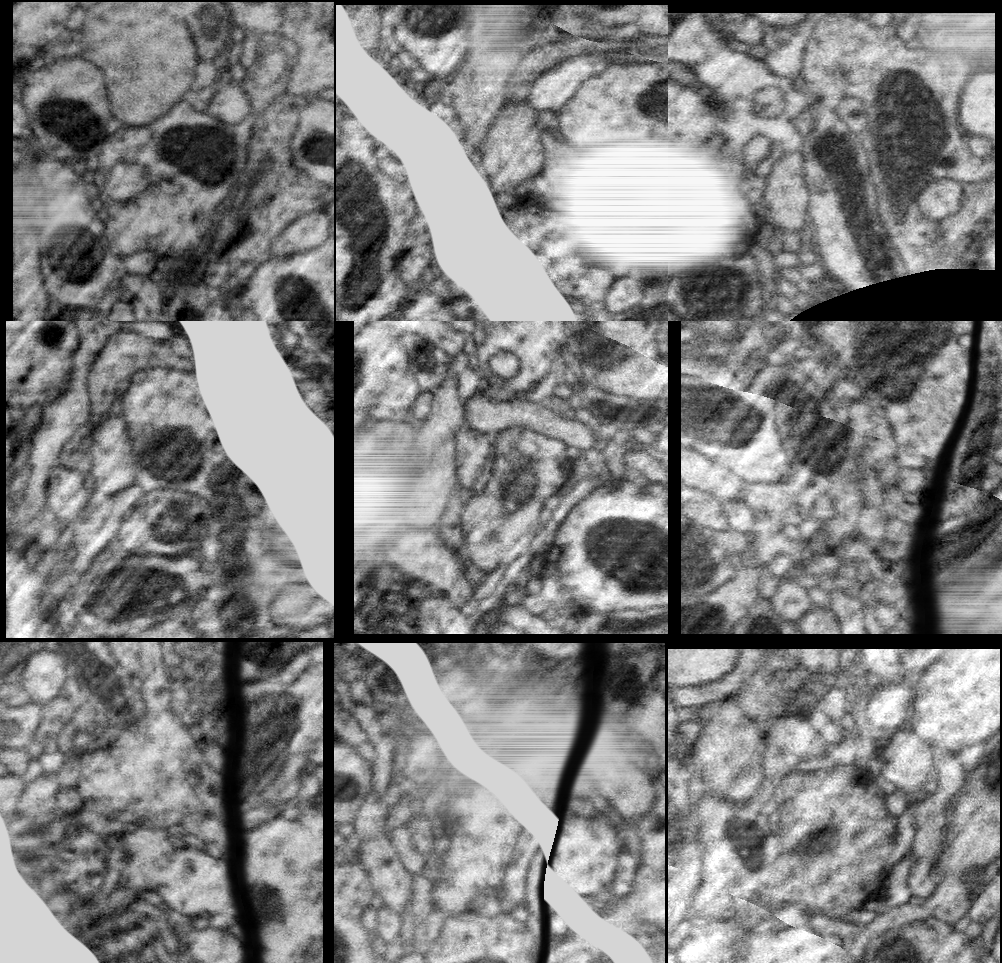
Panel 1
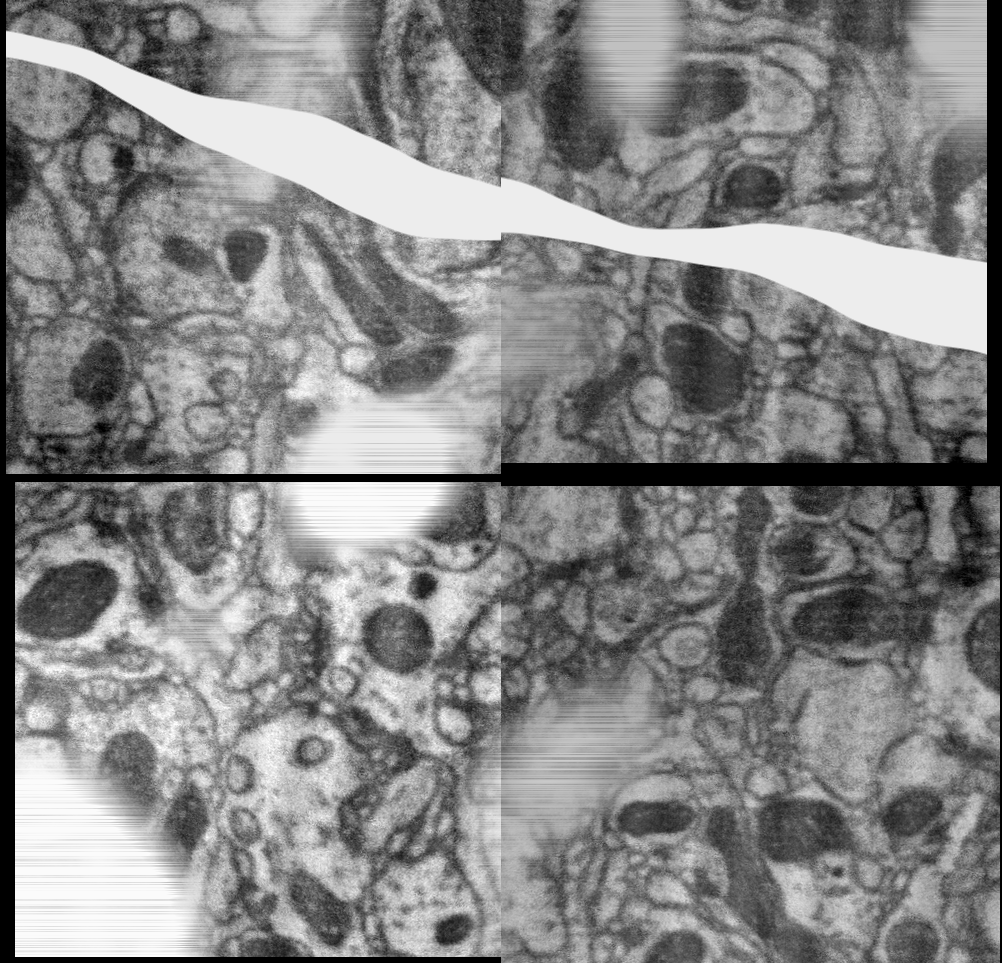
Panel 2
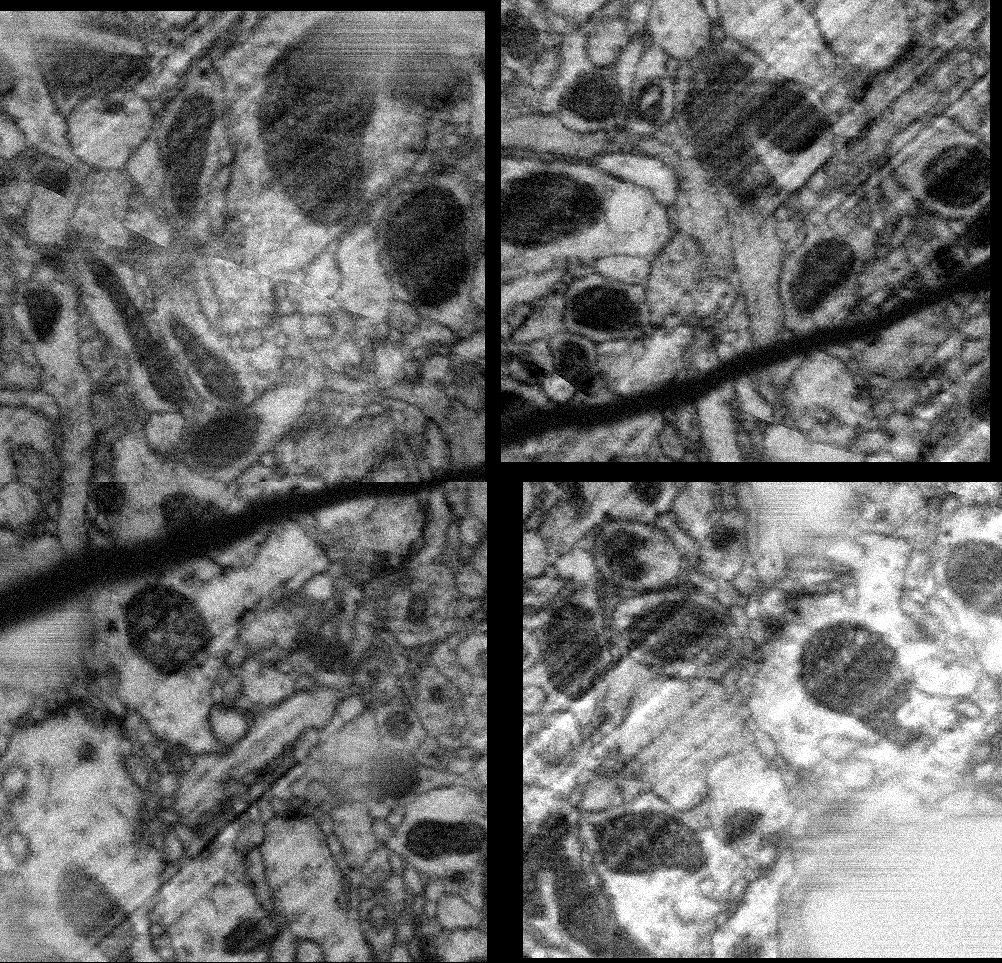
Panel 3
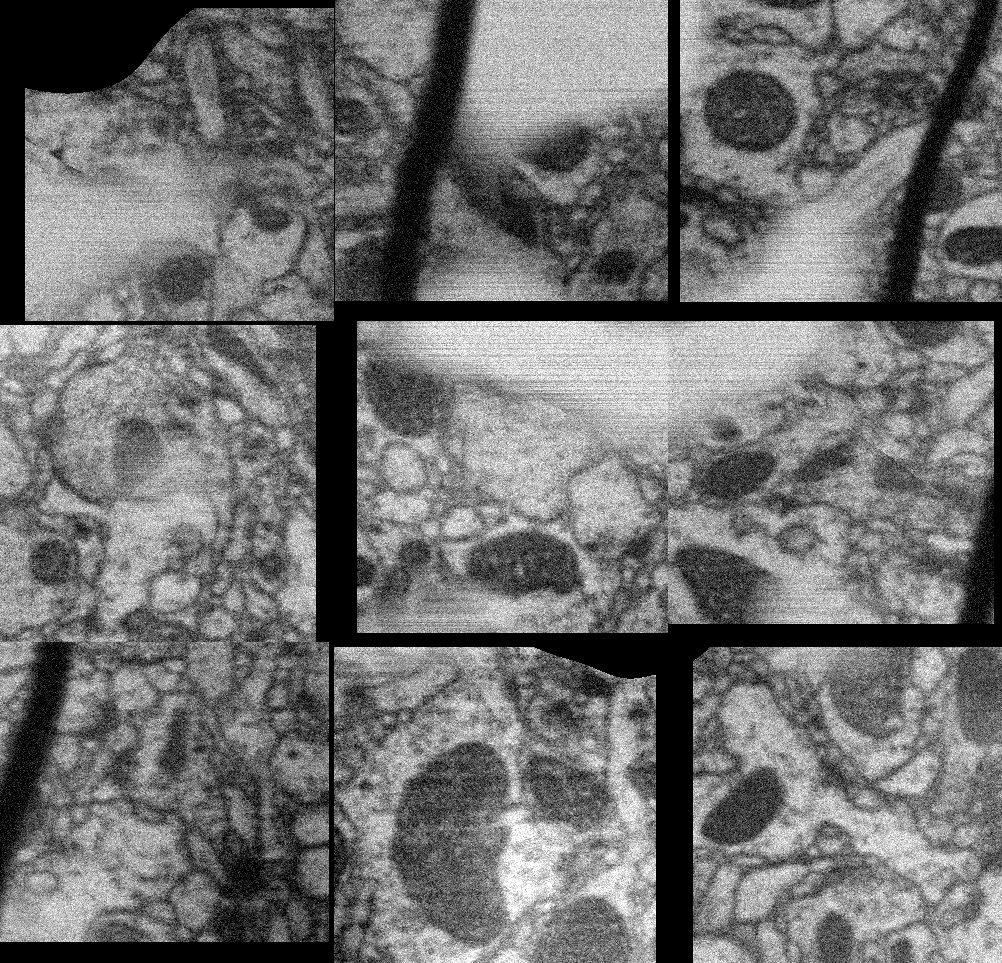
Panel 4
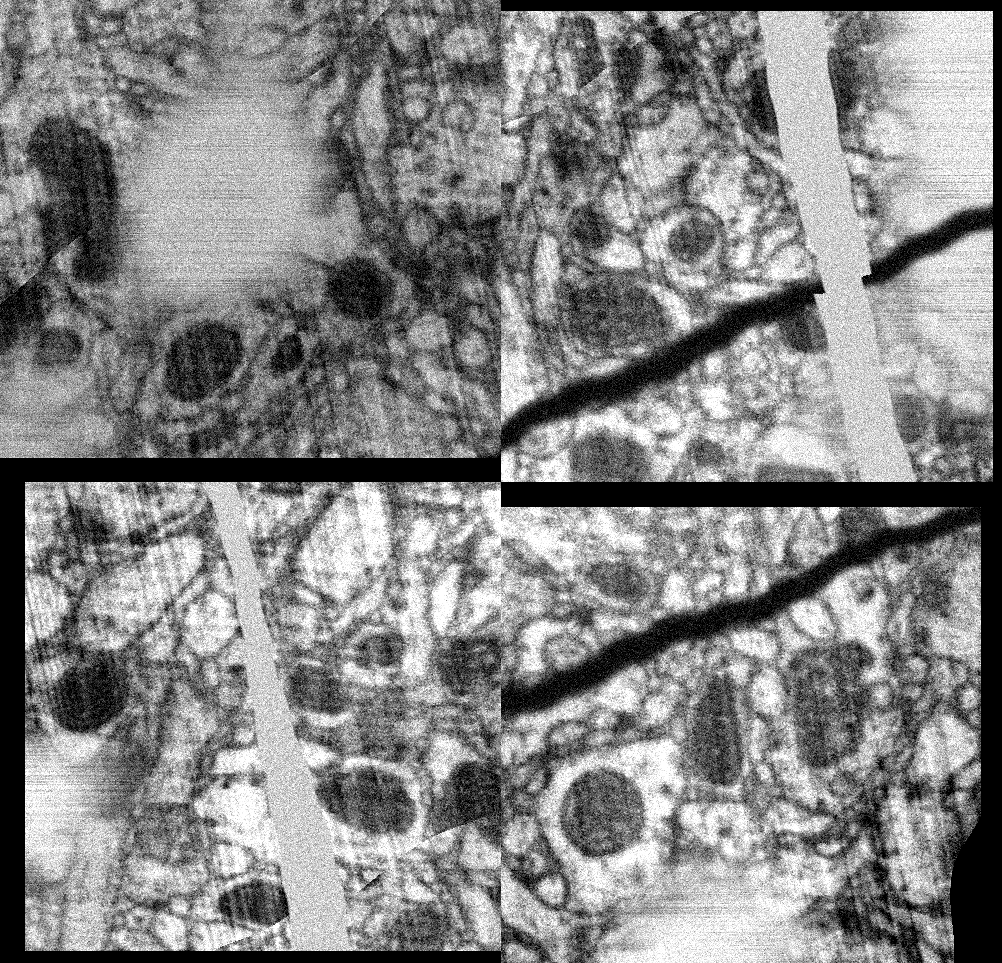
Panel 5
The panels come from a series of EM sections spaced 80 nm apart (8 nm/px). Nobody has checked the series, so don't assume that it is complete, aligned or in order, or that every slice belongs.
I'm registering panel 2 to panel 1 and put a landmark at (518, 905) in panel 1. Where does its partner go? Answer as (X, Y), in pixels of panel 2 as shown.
(483, 940)

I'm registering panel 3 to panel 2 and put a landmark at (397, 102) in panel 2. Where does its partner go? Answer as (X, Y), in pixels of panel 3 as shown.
(219, 241)

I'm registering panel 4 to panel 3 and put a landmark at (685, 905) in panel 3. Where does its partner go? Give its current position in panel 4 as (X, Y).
(560, 621)

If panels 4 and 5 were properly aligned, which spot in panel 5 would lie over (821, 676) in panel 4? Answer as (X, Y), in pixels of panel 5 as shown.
(876, 711)

